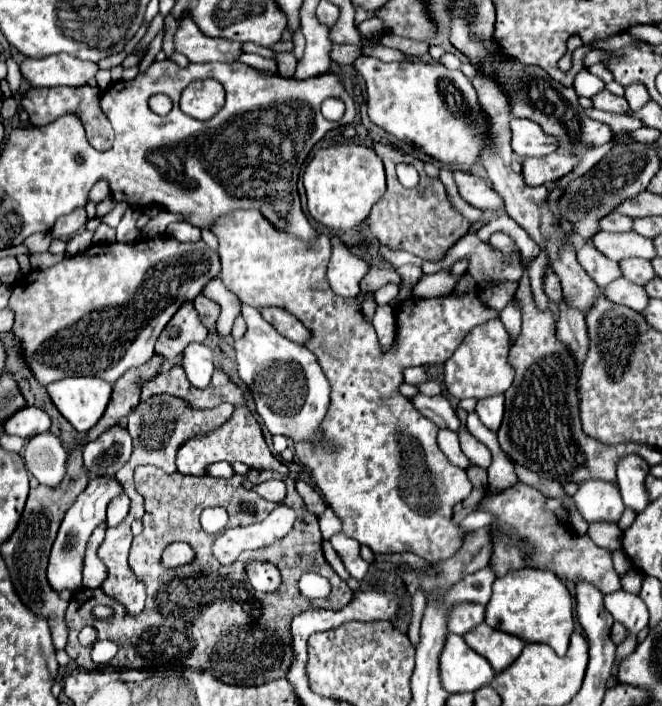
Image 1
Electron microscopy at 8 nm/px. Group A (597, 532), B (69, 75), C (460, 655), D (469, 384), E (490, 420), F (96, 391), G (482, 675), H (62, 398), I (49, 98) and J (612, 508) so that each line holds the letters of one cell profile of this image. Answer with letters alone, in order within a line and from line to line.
A
B
C G
D
E
F H
I
J

